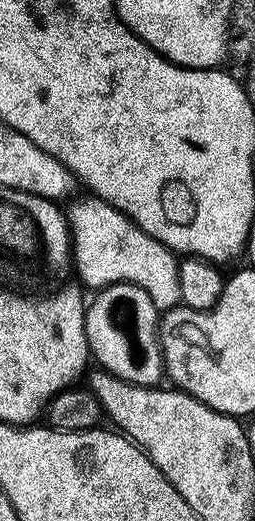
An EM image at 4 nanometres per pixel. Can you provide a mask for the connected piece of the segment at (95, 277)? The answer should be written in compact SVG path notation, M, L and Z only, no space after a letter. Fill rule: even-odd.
M87 193L84 199L70 200L71 208L66 208L67 228L71 230L71 254L73 256L73 271L79 274L78 282L84 288L100 289L111 283L132 283L149 293L159 309L170 309L180 306L181 281L177 281L179 259L176 252L170 251L161 241L149 237L127 215L123 215L113 205L105 200Z

